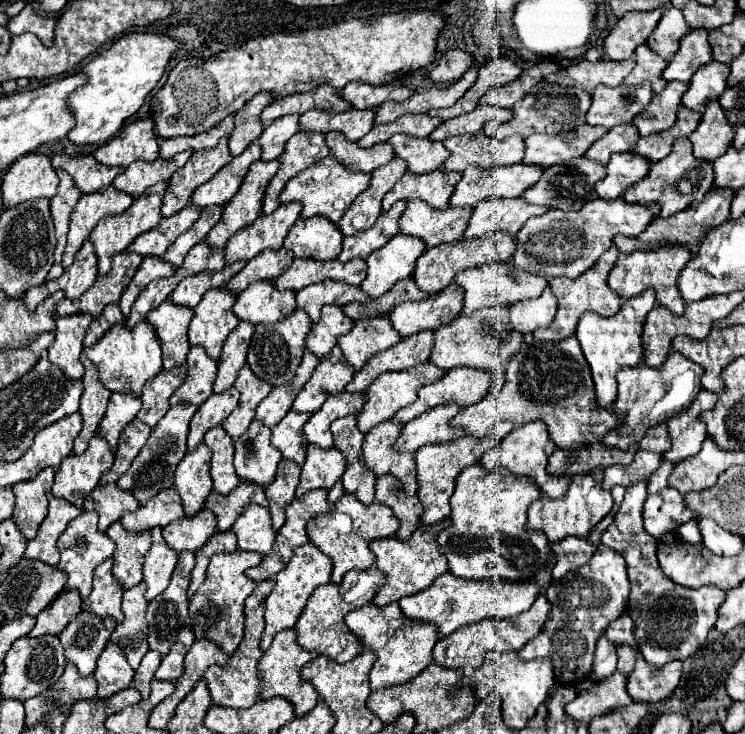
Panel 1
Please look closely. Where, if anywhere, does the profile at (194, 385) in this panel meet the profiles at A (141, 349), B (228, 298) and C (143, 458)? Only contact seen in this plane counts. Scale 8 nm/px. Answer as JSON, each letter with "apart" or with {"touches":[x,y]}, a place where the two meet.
{"A":"apart","B":{"touches":[205,350]},"C":{"touches":[184,402]}}

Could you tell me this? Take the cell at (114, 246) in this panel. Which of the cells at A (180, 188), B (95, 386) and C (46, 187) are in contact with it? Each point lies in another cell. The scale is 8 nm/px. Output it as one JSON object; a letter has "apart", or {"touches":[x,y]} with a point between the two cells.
{"A":{"touches":[163,199]},"B":"apart","C":"apart"}

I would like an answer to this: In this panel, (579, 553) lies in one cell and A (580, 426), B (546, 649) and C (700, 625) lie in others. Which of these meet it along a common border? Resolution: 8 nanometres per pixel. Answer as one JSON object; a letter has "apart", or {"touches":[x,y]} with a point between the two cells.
{"A":"apart","B":{"touches":[577,568]},"C":{"touches":[614,517]}}

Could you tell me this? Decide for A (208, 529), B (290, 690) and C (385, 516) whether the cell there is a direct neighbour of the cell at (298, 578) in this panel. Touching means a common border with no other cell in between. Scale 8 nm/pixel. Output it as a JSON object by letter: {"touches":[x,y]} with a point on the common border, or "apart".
{"A":"apart","B":{"touches":[275,634]},"C":{"touches":[325,555]}}

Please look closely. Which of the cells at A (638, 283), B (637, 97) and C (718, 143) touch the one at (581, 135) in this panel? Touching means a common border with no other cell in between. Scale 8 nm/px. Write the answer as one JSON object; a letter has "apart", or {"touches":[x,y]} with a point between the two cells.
{"A":"apart","B":{"touches":[596,125]},"C":"apart"}

